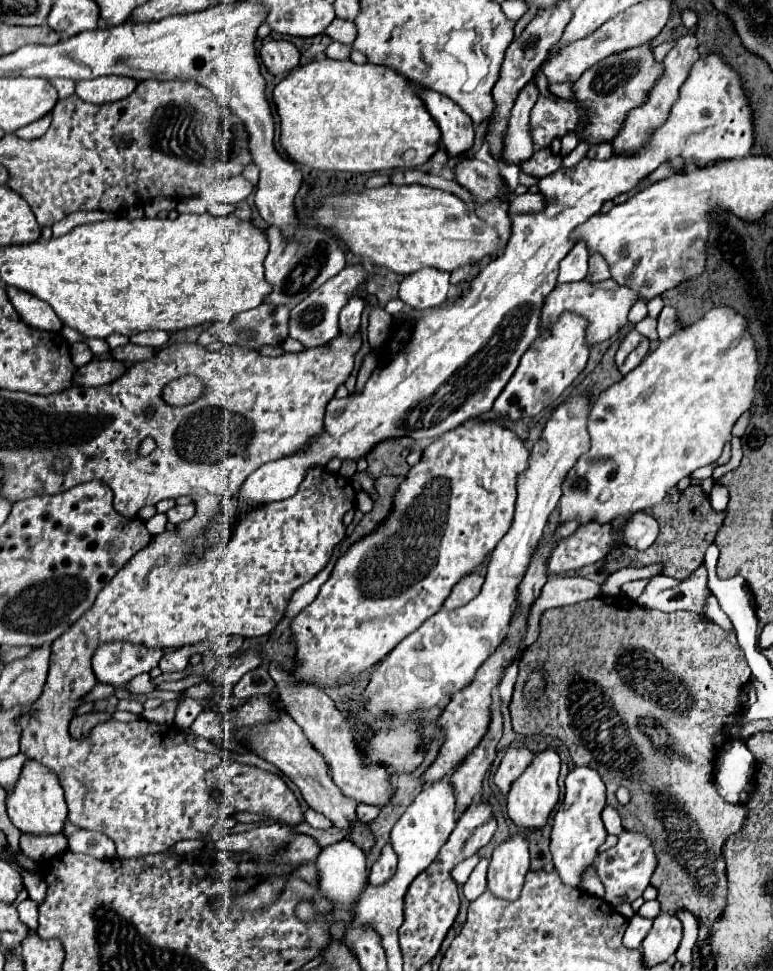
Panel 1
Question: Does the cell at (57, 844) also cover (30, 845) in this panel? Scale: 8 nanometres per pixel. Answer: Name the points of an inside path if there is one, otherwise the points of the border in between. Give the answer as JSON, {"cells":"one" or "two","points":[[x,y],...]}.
{"cells":"one","points":[[43,841]]}

